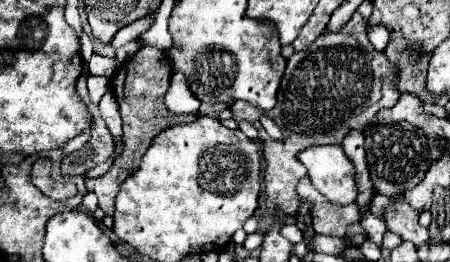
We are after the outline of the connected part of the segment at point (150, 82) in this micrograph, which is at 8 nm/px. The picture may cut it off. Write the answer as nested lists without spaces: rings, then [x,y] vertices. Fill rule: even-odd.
[[[142,47],[130,61],[126,61],[120,71],[120,77],[112,79],[112,91],[118,97],[120,103],[120,115],[124,121],[124,153],[120,157],[116,157],[116,161],[112,163],[112,167],[108,169],[108,173],[104,173],[102,177],[90,179],[86,177],[86,189],[94,191],[98,195],[98,205],[106,215],[114,215],[114,199],[122,187],[122,183],[126,181],[126,177],[130,177],[136,169],[138,163],[142,161],[142,155],[146,153],[146,149],[150,147],[152,139],[164,131],[166,127],[172,127],[176,123],[188,123],[194,121],[198,115],[176,115],[172,111],[166,109],[164,103],[164,95],[170,87],[170,75],[172,75],[172,65],[170,59],[164,51],[156,49],[156,47]],[[118,79],[118,81],[116,81]]]

